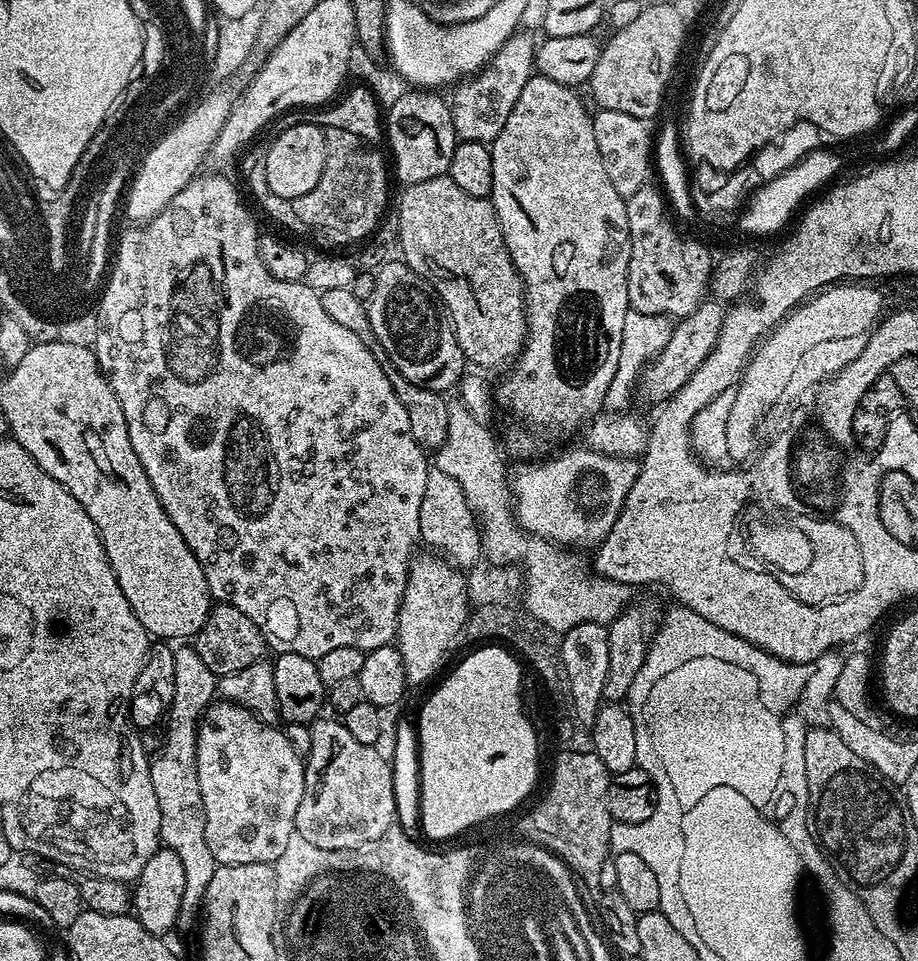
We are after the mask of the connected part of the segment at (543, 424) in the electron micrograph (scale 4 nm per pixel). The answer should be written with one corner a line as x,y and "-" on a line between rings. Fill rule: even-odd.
539,74
533,75
532,80
526,82
526,86
522,86
522,94
518,94
518,102
514,102
514,110
510,110
510,118
506,118
506,126
502,126
498,138
490,144
494,162
494,182
490,199
504,235
506,250
518,270
520,281
524,284
524,303
528,317
524,347
511,365
507,373
509,376
501,382
500,392
498,388
498,404
508,411
509,418
520,427
516,432
516,444
524,452
534,451
536,440
564,440
567,436
574,435
576,428
583,429
604,408
610,378
614,378
614,370
618,370
618,354
622,350
622,325
626,323
626,314
630,310
628,303
630,238
626,200
614,190
606,176
592,129
593,117
584,109
580,94
575,88
568,88
-
524,428
532,428
533,437

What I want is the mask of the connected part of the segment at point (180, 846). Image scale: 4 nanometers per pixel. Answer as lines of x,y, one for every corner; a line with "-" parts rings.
177,647
174,651
174,698
170,702
170,706
166,709
166,717
168,716
168,725
164,728
164,745
160,748
157,756
153,755
150,760
150,782
154,786
154,798
158,798
158,814
160,815
160,842
161,845
170,850
174,850
174,854
178,854
178,858
182,858
182,871
186,873
186,890
182,894
182,905
192,912
199,913
201,911
204,895
206,894
206,886
210,882
210,878
214,878
217,870
216,859
214,854
210,854
210,846
206,843
206,814
202,806
202,790
198,786
198,730
200,729
200,719
204,717
204,711
208,709
209,704
213,703
214,697
217,695
216,682
217,677
206,666
206,662
202,662
202,658
198,658
195,647
188,648

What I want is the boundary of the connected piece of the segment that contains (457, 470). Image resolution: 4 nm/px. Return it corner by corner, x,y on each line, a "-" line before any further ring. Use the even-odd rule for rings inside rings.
453,403
448,410
446,442
434,453
434,464
458,482
466,502
478,517
482,529
483,555
486,560
488,558
488,564
519,565
523,575
523,607
559,634
570,631
582,622
605,626
611,624
633,599
633,589
591,571
588,573
583,562
572,553
575,551
565,550
546,541
546,534
540,537
531,535
533,530
546,530
546,516
550,516
552,508
556,508
556,500
550,498
554,492
550,490
550,484
554,482
550,472
554,466
548,466
548,458
541,459
537,464
526,465
512,480
512,492
516,495
516,516
525,528
525,533
516,525
512,517
512,496
508,493
508,480
504,477
504,464
500,461
495,438
488,433
488,426
474,418
474,414
470,414
470,410
466,410
463,404

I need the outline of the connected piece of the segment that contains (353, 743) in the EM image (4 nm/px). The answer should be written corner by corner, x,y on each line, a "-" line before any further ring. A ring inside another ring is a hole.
320,718
311,725
313,748
304,760
304,793
298,802
296,831
313,846
335,848
339,853
355,853
382,839
396,820
396,799
389,757
378,754
371,744
358,742
339,719

